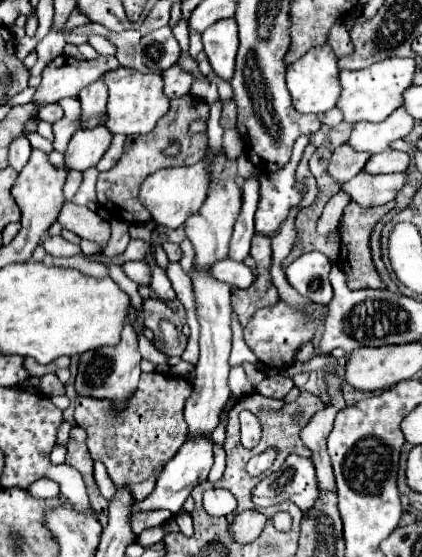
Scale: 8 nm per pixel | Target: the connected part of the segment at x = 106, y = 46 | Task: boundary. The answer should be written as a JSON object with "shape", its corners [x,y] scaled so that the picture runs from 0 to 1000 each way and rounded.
{"shape":[[[213,63],[209,70],[213,70],[213,81],[218,81],[237,99],[275,99],[275,84],[270,84],[261,74],[251,74],[246,66],[237,66],[237,63]]]}

